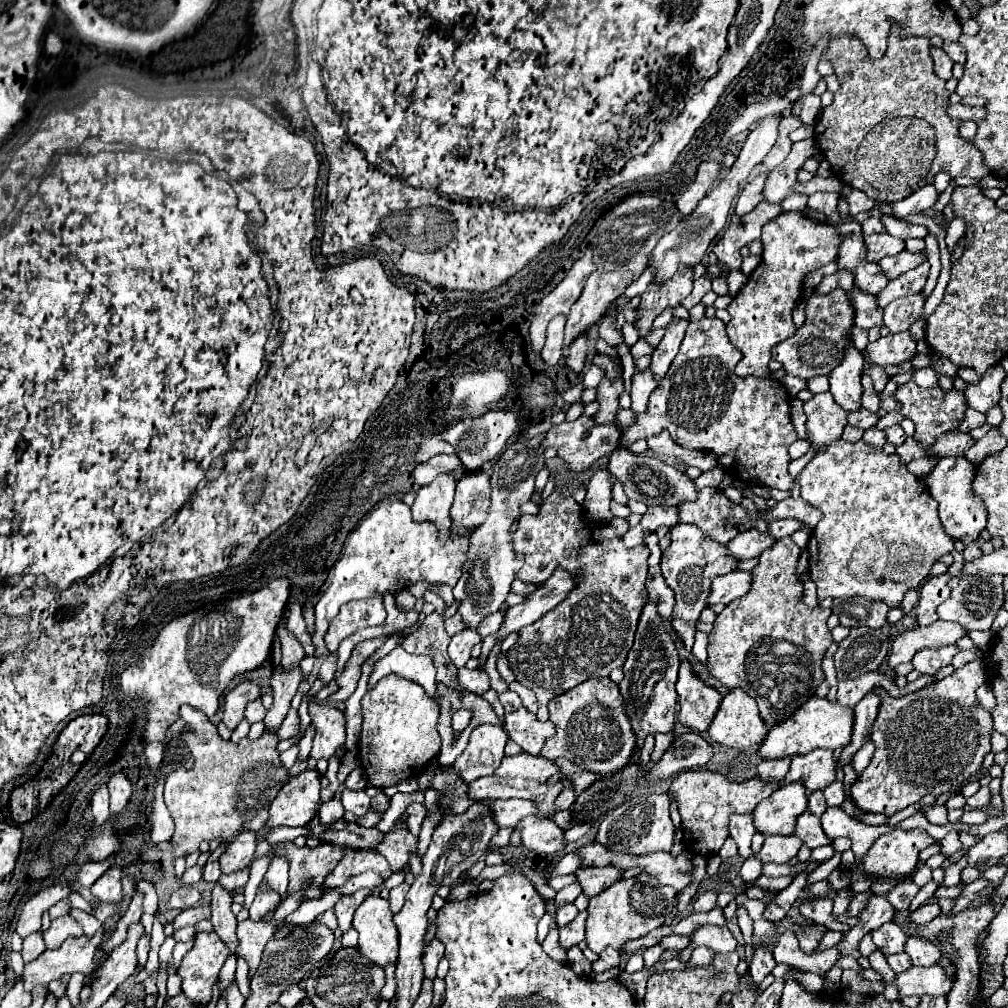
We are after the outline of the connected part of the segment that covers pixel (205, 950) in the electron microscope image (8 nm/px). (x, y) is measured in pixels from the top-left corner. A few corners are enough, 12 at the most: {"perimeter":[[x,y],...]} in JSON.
{"perimeter":[[199,932],[177,974],[183,994],[197,1006],[227,960],[215,932]]}

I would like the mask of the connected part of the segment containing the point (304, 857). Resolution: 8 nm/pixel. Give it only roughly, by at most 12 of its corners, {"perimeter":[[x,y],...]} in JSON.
{"perimeter":[[257,842],[255,858],[271,854],[289,860],[289,888],[315,900],[325,876],[339,864],[345,846],[321,842],[317,848]]}

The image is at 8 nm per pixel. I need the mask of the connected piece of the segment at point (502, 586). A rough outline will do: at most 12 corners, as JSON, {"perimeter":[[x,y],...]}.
{"perimeter":[[541,436],[491,470],[491,510],[453,588],[477,628],[511,592],[521,556],[509,528],[545,464]]}

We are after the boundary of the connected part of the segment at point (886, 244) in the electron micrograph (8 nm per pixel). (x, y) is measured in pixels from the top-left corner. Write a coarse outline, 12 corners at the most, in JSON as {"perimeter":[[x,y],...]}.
{"perimeter":[[887,232],[865,236],[869,260],[895,256],[905,242]]}

